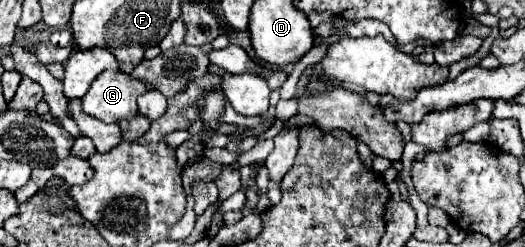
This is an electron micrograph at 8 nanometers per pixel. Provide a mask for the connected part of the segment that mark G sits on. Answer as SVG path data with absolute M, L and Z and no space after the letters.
M104 71L96 77L88 93L82 97L84 113L104 121L130 121L138 115L136 99L146 93L146 85L122 71Z

